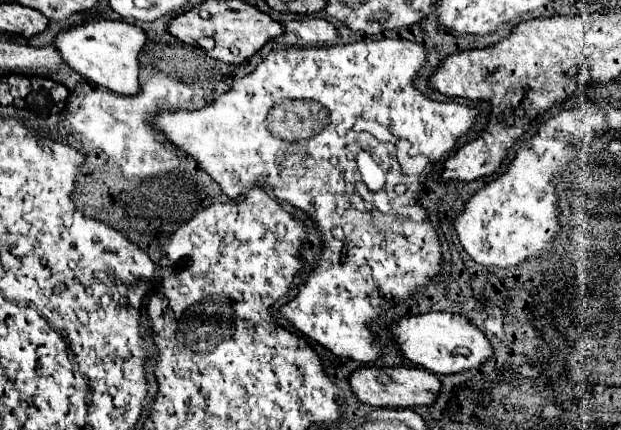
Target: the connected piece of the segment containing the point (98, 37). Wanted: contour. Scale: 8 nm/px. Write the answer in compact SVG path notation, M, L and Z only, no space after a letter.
M100 19L100 21L88 21L80 27L58 33L54 47L60 49L62 59L70 65L70 69L80 73L88 81L94 81L120 95L136 95L140 91L138 57L144 51L146 41L148 41L146 31L142 31L136 25L130 25L126 21Z

